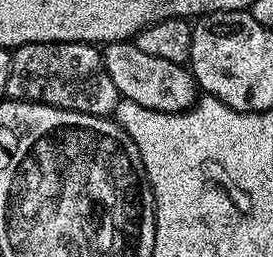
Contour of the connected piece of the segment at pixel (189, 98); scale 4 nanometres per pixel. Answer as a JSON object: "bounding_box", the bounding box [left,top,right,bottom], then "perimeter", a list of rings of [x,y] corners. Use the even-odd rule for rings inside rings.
{"bounding_box":[103,41,197,113],"perimeter":[[[131,41],[106,44],[103,60],[105,69],[109,69],[109,77],[113,77],[113,85],[117,85],[120,96],[145,109],[177,113],[190,111],[197,102],[195,76],[182,63],[165,61],[161,57],[149,57],[149,53],[141,53],[141,49],[137,49]]]}

